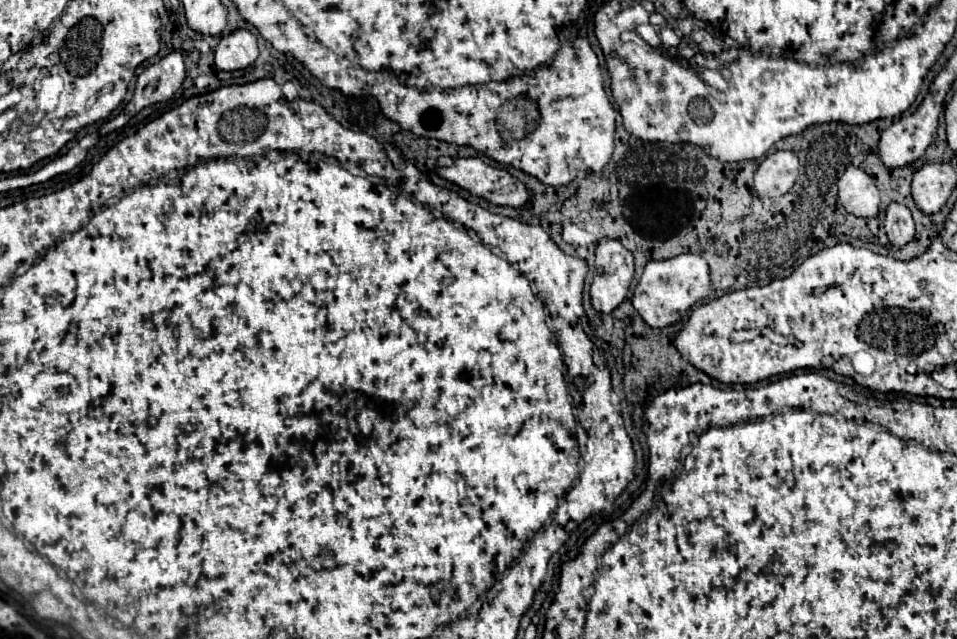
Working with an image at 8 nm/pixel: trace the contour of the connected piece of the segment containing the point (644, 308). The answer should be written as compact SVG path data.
M680 254L670 260L658 260L658 262L654 260L646 264L638 286L634 288L632 306L650 328L664 328L678 322L692 304L706 298L708 288L710 288L708 264L704 262L702 256Z

